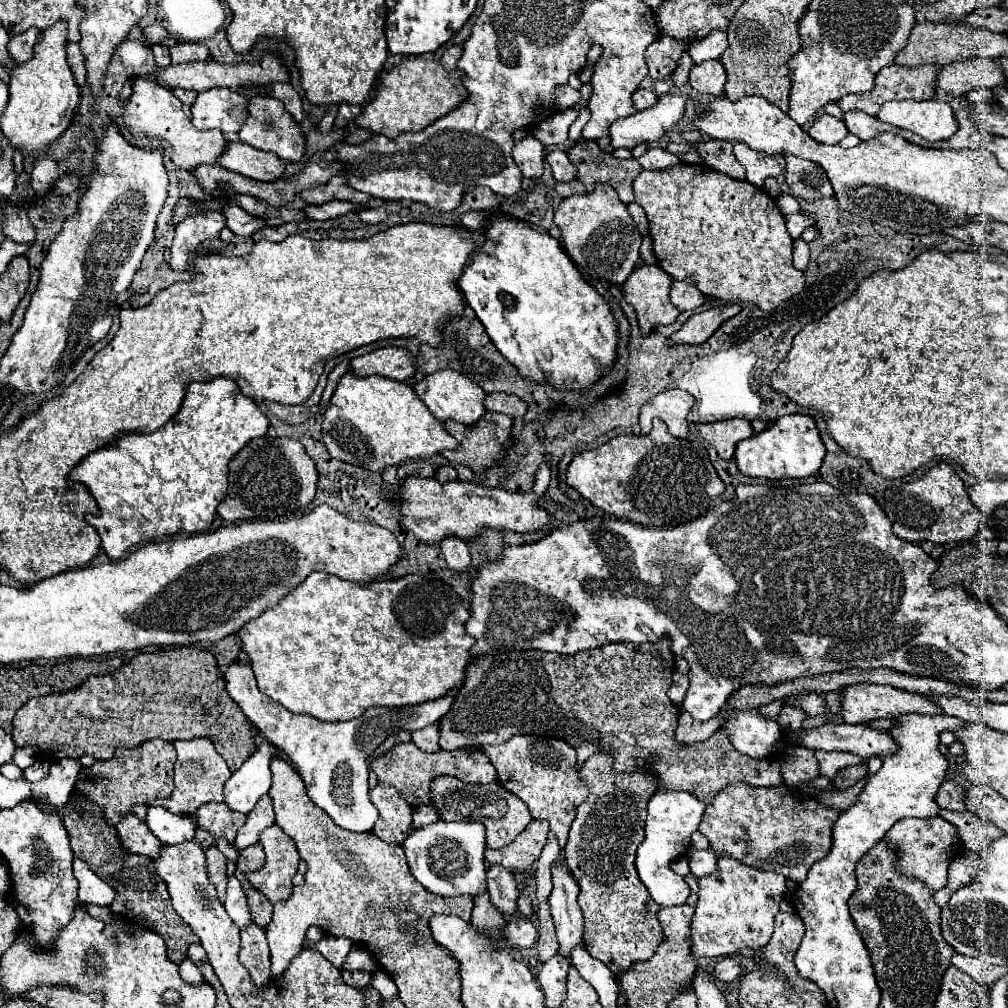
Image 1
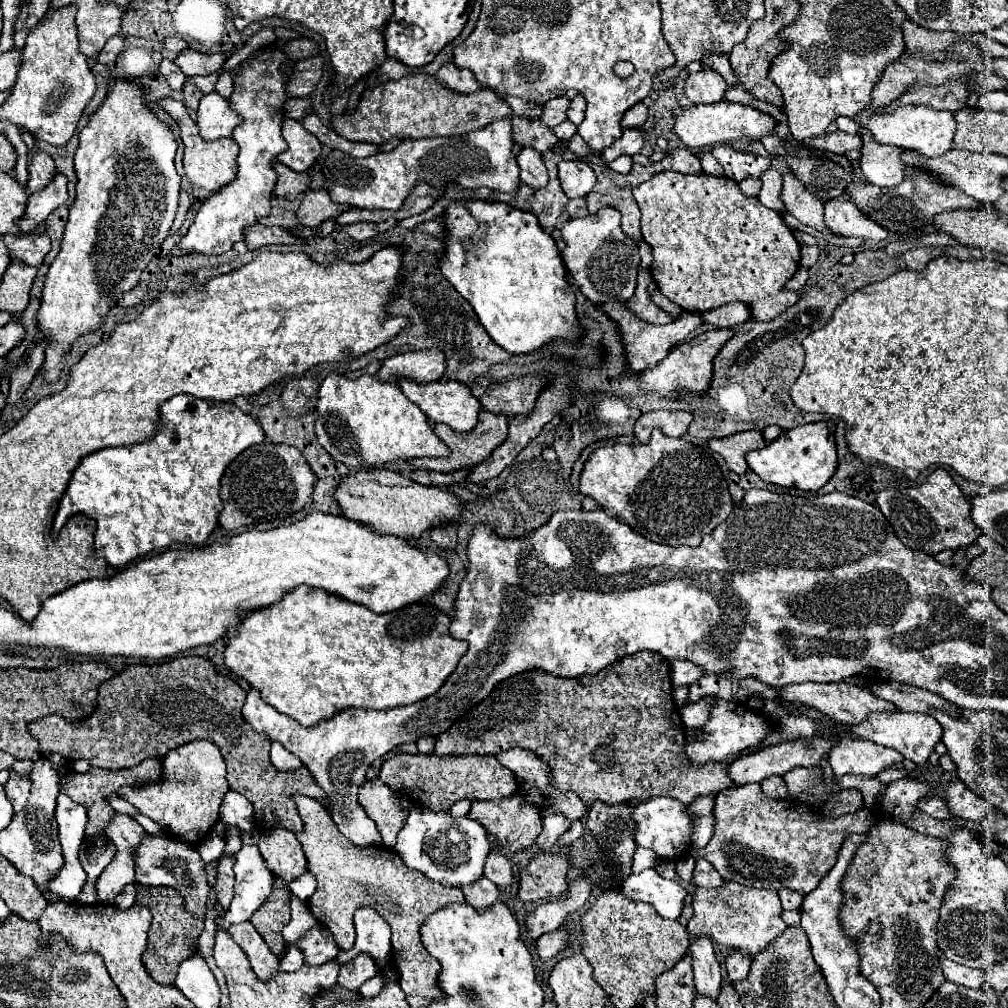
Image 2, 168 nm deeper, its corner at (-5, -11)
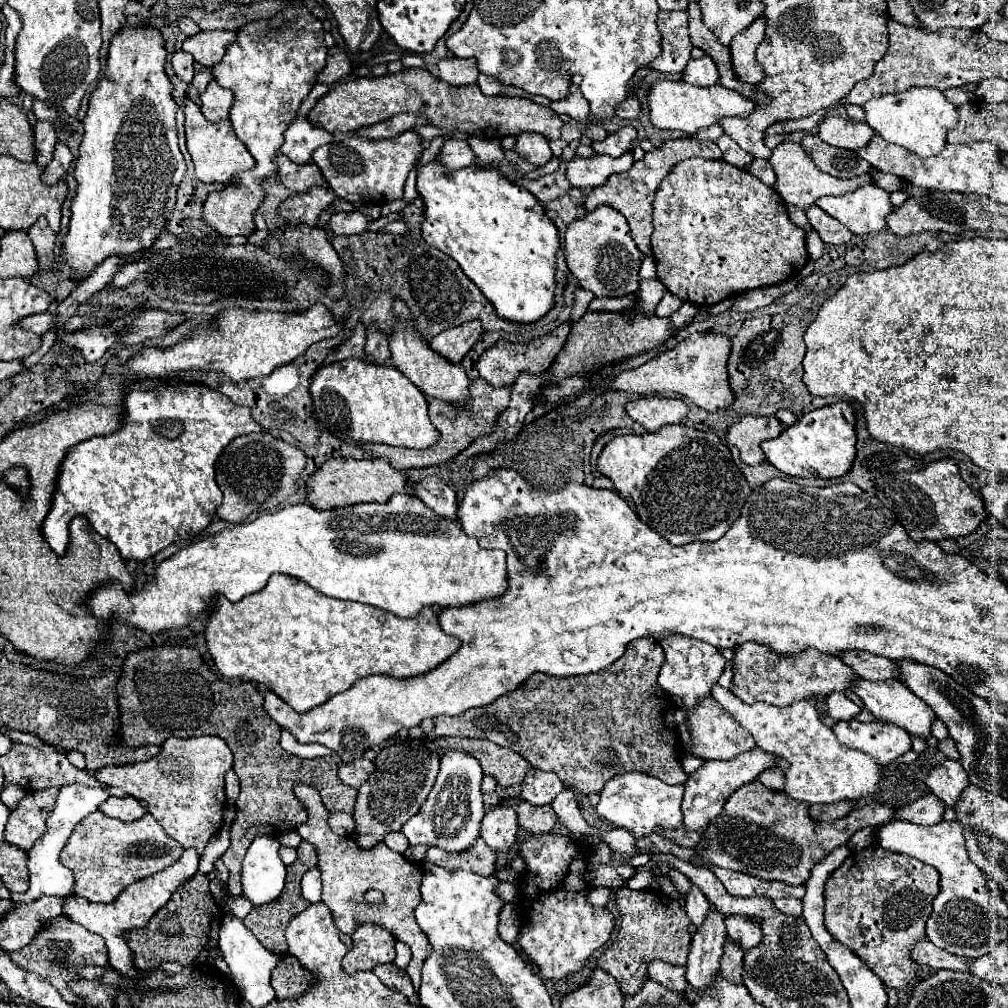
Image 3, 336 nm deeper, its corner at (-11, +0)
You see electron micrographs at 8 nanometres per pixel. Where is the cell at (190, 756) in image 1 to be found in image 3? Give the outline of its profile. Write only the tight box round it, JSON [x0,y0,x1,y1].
[93,736,233,858]

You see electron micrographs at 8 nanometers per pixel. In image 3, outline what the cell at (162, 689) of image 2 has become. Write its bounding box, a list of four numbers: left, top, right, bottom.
[117,646,357,896]

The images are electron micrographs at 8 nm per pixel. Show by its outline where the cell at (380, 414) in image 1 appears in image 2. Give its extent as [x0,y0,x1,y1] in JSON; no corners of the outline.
[315,373,451,469]

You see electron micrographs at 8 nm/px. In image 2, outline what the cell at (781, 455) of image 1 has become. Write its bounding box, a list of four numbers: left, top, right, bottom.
[745,421,837,491]

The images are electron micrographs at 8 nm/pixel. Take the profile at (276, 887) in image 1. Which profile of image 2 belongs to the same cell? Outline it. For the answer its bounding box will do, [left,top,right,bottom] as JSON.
[259,829,307,885]

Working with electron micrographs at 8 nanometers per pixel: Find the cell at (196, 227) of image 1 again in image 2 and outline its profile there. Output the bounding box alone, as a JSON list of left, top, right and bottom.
[177,47,289,255]

